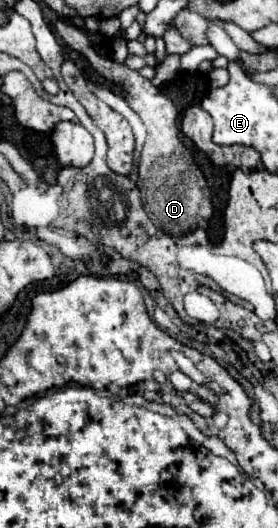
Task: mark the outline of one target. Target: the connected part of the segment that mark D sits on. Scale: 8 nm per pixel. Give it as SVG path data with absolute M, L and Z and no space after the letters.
M58 20L54 24L56 32L62 36L66 44L70 44L74 50L84 54L92 68L102 74L106 80L124 86L128 94L128 104L130 108L142 118L144 126L148 128L146 144L140 156L138 164L138 188L142 192L142 204L144 210L148 212L150 220L160 228L162 232L170 236L182 236L188 232L194 232L198 228L198 218L200 218L200 206L206 198L206 178L202 170L196 166L192 154L186 150L186 146L180 140L180 130L178 130L178 108L170 97L162 89L154 86L150 80L142 78L136 70L130 70L126 64L102 58L90 44L86 32L76 28L74 24L66 20Z

